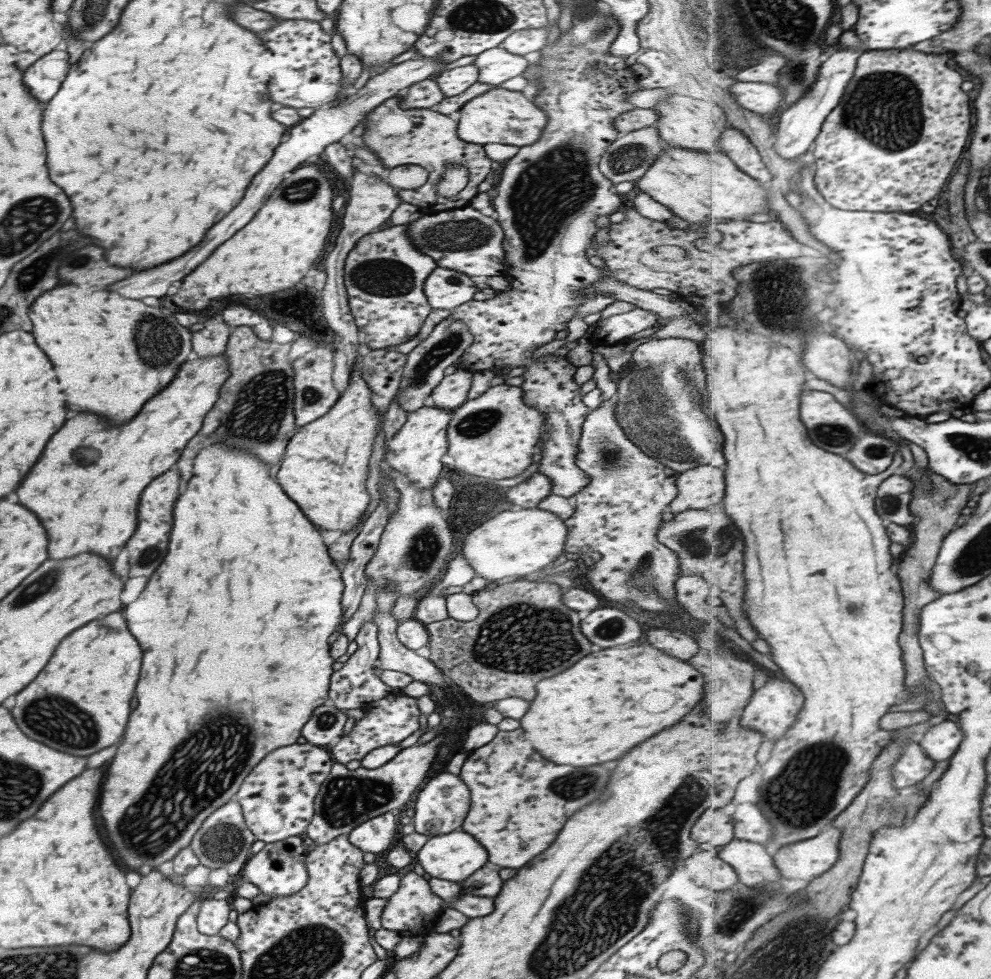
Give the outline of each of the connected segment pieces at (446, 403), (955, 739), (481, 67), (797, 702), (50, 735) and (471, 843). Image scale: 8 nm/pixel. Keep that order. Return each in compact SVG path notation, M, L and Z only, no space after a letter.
M459 370L445 375L429 394L429 398L433 401L433 407L452 411L466 402L472 375L473 373L470 371Z
M942 719L927 730L919 743L931 759L948 761L959 750L964 737L958 722Z
M497 46L476 54L472 64L477 68L477 82L497 86L508 78L520 75L528 63L524 56Z
M772 670L767 683L753 693L749 704L741 712L740 720L743 725L762 732L765 738L771 738L771 742L777 742L791 730L795 722L798 722L799 712L803 711L803 705L805 705L803 702L806 702L806 696L799 686L783 674Z
M119 612L91 620L59 642L39 676L15 696L11 716L27 738L53 750L71 756L95 754L115 744L123 734L129 700L139 674L139 660L139 644L127 632Z
M449 832L429 837L415 859L430 877L459 882L481 868L487 854L469 834Z

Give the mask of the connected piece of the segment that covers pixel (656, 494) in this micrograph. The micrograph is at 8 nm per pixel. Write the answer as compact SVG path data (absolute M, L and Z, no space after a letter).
M615 404L610 408L598 406L590 410L582 422L575 465L587 474L588 482L585 488L581 488L581 491L572 497L575 512L564 520L567 526L564 550L568 556L576 556L581 552L587 554L589 551L599 553L599 560L589 569L582 569L592 592L597 592L599 598L624 607L625 602L631 602L645 614L671 614L675 612L675 604L678 603L675 600L674 584L680 577L679 561L675 552L657 541L655 529L661 523L661 512L677 495L677 474L668 466L645 455L627 438L623 428L615 420L614 406Z

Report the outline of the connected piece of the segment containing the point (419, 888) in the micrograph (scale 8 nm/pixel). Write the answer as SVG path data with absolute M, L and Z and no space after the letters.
M411 871L400 878L398 890L387 899L387 905L381 913L380 924L384 930L424 936L433 930L439 906L441 899L430 893L428 883L421 876Z

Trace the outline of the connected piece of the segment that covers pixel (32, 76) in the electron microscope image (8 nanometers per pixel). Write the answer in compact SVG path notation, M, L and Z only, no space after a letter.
M53 49L51 52L45 54L43 58L39 58L35 64L31 64L31 68L27 68L27 70L23 72L23 86L31 92L31 98L33 98L33 100L37 98L39 104L45 104L45 102L57 92L57 88L59 88L59 84L63 82L65 74L67 74L68 71L67 68L70 66L68 58L69 56L66 51Z

